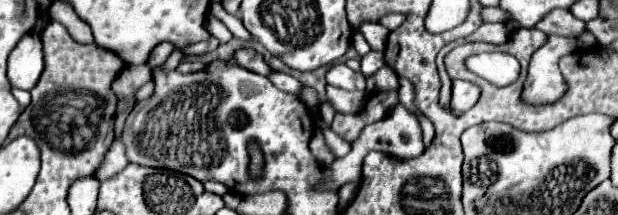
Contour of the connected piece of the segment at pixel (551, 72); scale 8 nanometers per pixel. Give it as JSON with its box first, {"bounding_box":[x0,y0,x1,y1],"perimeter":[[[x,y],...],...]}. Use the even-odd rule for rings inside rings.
{"bounding_box":[522,35,576,105],"perimeter":[[[548,35],[546,43],[536,55],[532,55],[528,77],[522,89],[522,103],[528,105],[550,105],[564,97],[568,85],[558,69],[558,61],[576,51],[576,39]]]}

